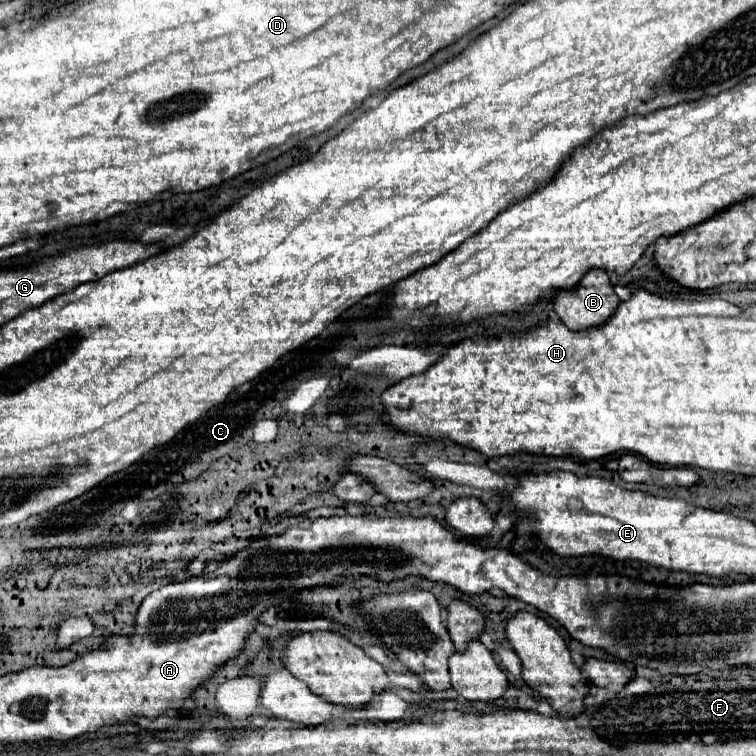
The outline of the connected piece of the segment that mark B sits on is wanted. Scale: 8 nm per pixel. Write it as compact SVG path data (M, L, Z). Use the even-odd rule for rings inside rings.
M604 270L586 274L576 290L558 292L554 310L570 330L588 330L604 324L618 308L610 278Z

